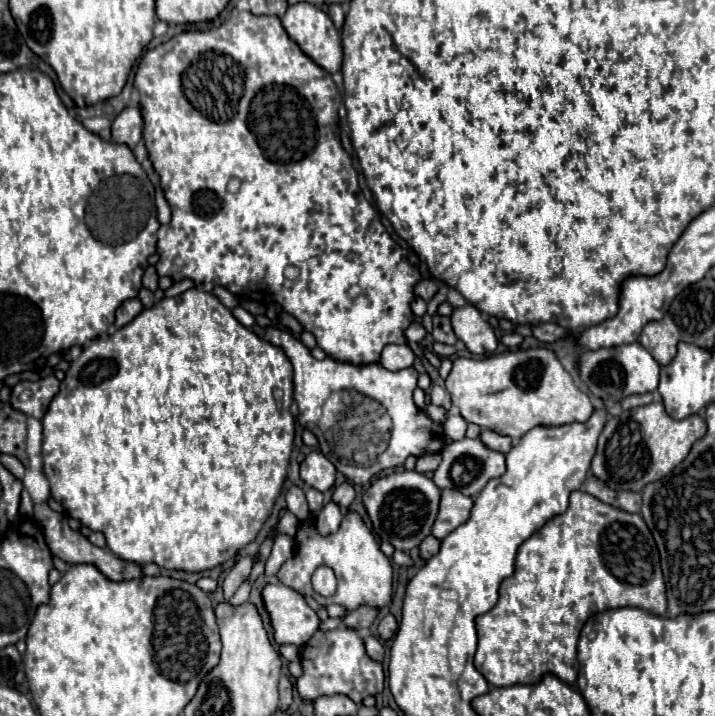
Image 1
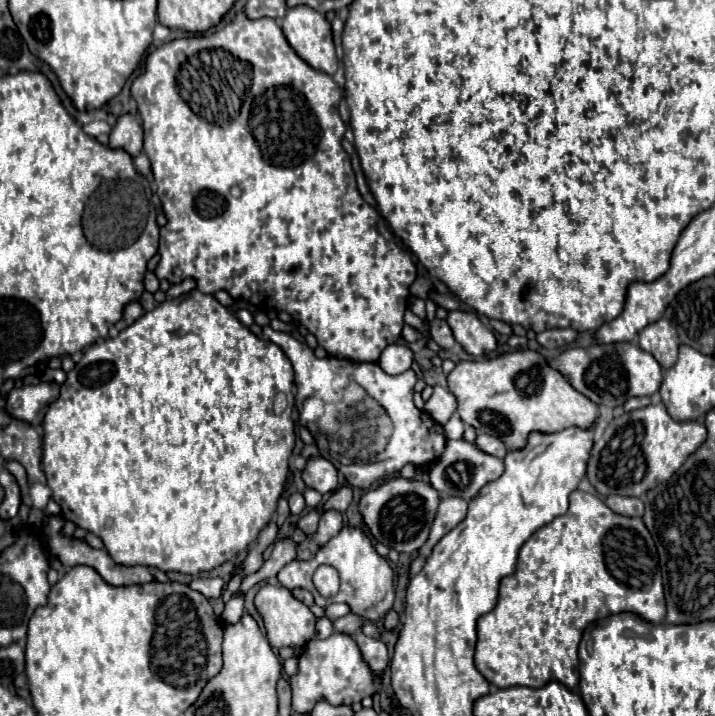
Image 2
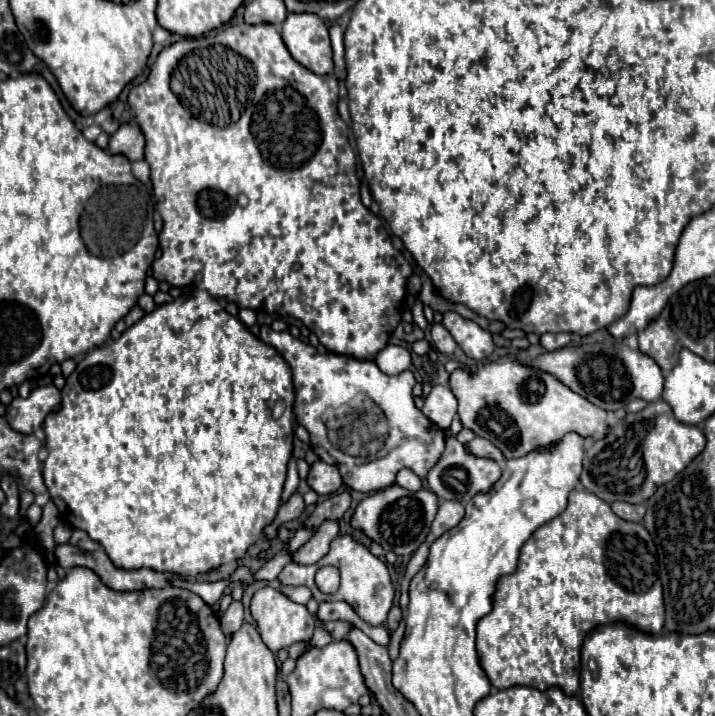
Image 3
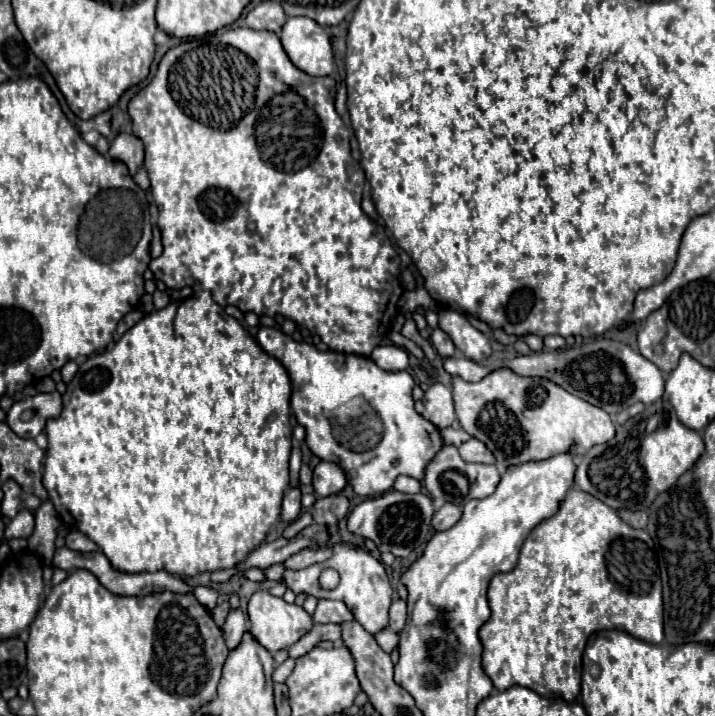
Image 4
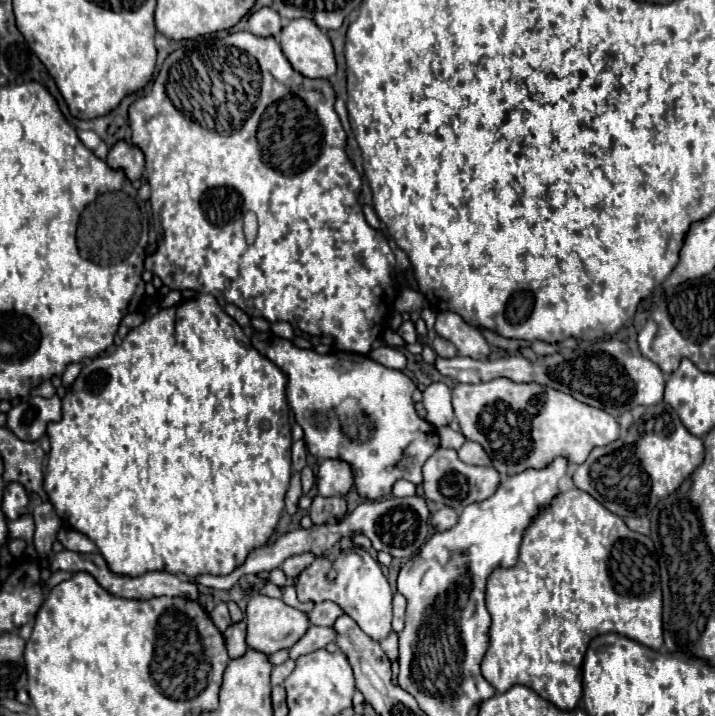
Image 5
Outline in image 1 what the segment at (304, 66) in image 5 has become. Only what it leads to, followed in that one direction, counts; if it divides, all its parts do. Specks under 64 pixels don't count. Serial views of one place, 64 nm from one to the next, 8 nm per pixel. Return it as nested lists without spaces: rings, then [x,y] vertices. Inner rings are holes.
[[[292,4],[284,18],[282,18],[282,24],[286,28],[286,32],[290,34],[290,38],[318,64],[322,66],[326,72],[334,74],[342,68],[342,44],[340,44],[340,36],[338,36],[338,30],[334,28],[332,24],[332,18],[316,8],[314,4]]]

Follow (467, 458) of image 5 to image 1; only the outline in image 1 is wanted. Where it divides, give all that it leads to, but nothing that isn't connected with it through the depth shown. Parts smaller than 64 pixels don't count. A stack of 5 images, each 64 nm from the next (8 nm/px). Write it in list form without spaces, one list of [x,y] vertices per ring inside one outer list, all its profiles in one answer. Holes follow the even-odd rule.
[[[482,430],[480,440],[482,440],[488,448],[492,448],[492,450],[496,450],[496,452],[502,452],[502,454],[508,454],[510,448],[512,448],[512,438],[510,438],[510,436],[500,436],[498,432]]]

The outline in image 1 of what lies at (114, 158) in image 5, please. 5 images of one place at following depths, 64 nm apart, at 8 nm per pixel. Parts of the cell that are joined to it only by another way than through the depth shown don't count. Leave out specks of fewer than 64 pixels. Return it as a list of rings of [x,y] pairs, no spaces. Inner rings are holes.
[[[140,106],[124,108],[112,122],[112,142],[134,148],[142,138],[142,126],[144,126],[144,120],[142,120]]]

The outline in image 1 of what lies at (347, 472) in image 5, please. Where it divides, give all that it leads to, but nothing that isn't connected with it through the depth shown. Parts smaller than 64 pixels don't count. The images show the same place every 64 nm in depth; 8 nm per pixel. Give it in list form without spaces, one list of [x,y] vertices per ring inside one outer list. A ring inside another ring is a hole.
[[[310,452],[304,462],[300,464],[300,476],[302,480],[320,490],[320,492],[326,492],[334,486],[334,478],[336,478],[336,468],[334,464],[320,452]]]

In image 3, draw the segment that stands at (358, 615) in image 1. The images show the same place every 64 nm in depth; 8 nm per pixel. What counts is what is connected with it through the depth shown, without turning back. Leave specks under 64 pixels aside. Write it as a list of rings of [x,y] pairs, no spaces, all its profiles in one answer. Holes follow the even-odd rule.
[[[346,620],[328,622],[328,624],[324,624],[324,626],[326,626],[326,630],[332,634],[332,638],[334,638],[334,640],[342,640],[342,638],[346,638],[346,636],[348,636],[348,632],[352,630],[352,624],[350,624],[350,622],[346,622]]]

